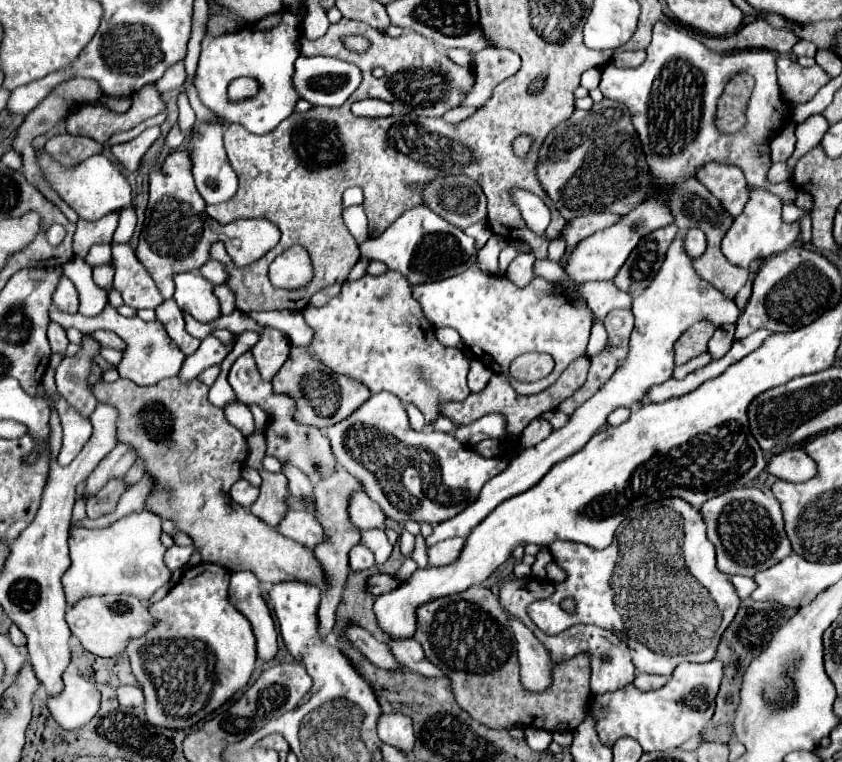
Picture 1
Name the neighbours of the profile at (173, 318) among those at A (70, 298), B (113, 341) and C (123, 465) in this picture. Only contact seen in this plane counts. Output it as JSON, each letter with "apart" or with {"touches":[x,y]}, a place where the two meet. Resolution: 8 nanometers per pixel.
{"A":"apart","B":"apart","C":"apart"}

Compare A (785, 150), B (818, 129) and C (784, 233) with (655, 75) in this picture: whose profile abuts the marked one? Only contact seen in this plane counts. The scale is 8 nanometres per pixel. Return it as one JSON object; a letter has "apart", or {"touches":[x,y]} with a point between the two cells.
{"A":{"touches":[773,138]},"B":{"touches":[790,184]},"C":{"touches":[771,192]}}

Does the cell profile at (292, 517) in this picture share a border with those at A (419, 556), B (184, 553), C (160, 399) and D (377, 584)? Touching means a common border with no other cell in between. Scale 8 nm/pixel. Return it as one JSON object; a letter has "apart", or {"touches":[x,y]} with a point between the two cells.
{"A":"apart","B":"apart","C":{"touches":[293,540]},"D":"apart"}

